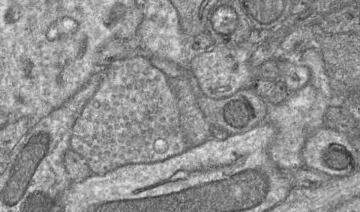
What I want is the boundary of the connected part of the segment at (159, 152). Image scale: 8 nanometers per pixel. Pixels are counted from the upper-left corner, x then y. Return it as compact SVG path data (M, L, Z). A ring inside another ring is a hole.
M141 55L113 61L105 69L97 90L76 119L70 139L70 149L83 157L91 172L97 175L127 164L163 161L183 153L187 148L176 95L170 81L151 64L150 58Z

